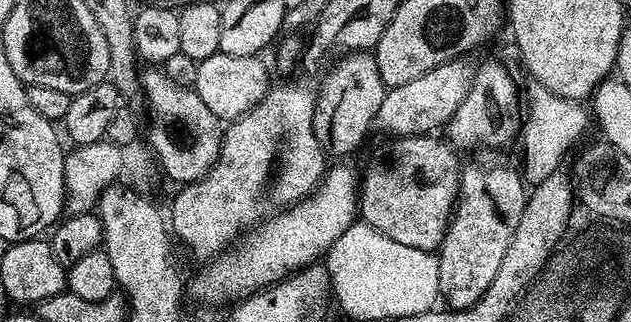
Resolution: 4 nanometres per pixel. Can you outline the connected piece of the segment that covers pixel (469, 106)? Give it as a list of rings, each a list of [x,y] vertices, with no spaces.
[[[485,62],[473,72],[471,90],[455,112],[447,127],[447,138],[458,151],[478,148],[503,148],[518,137],[523,119],[523,98],[517,82],[501,62]]]

